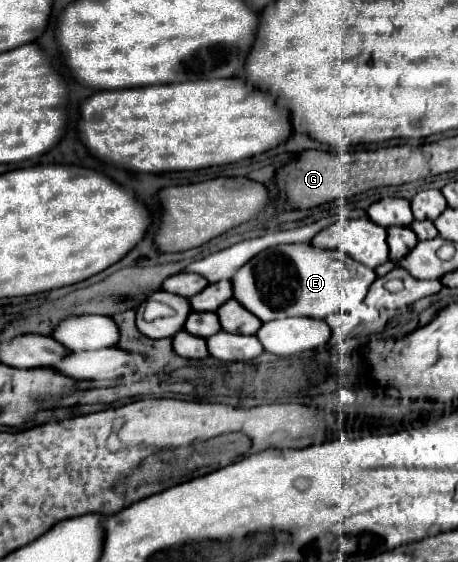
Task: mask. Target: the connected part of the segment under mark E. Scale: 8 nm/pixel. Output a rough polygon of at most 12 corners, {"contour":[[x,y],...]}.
{"contour":[[277,245],[231,279],[263,323],[325,319],[375,271],[343,251]]}

